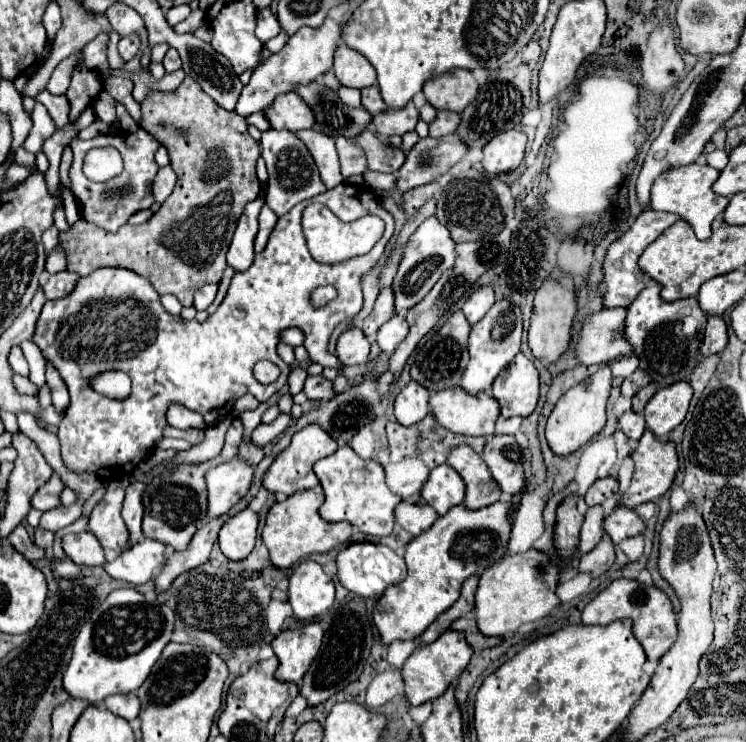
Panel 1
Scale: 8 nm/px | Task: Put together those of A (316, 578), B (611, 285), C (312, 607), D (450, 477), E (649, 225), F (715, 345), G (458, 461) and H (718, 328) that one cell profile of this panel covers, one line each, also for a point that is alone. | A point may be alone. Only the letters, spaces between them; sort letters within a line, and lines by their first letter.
A C
B E
D
F H
G

